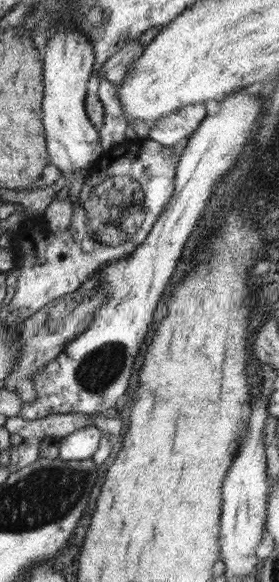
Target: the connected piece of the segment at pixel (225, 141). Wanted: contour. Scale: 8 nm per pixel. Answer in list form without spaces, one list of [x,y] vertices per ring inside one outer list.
[[[245,88],[231,93],[218,104],[220,105],[218,114],[215,116],[206,115],[194,134],[187,139],[186,148],[182,151],[180,160],[176,165],[175,189],[164,212],[158,217],[158,221],[150,230],[143,244],[140,244],[128,258],[116,260],[116,262],[111,262],[110,266],[99,268],[95,278],[96,280],[100,278],[100,282],[96,288],[100,288],[100,291],[106,295],[105,303],[96,309],[91,325],[77,337],[74,337],[74,340],[67,344],[64,351],[60,352],[60,355],[56,356],[52,363],[40,368],[35,374],[33,379],[38,393],[37,399],[33,402],[23,403],[19,416],[34,420],[58,413],[102,412],[107,414],[114,412],[118,398],[126,394],[126,390],[130,386],[130,378],[132,378],[132,368],[136,364],[136,357],[144,338],[146,338],[146,332],[148,332],[148,326],[152,322],[156,305],[163,295],[166,285],[170,282],[174,270],[176,270],[178,260],[184,252],[184,246],[188,238],[196,232],[198,220],[204,214],[204,206],[208,204],[214,184],[228,170],[232,170],[232,166],[236,164],[236,158],[240,156],[242,148],[246,146],[248,138],[252,136],[252,130],[255,130],[255,124],[259,118],[260,110],[262,110],[258,94],[248,94]]]

